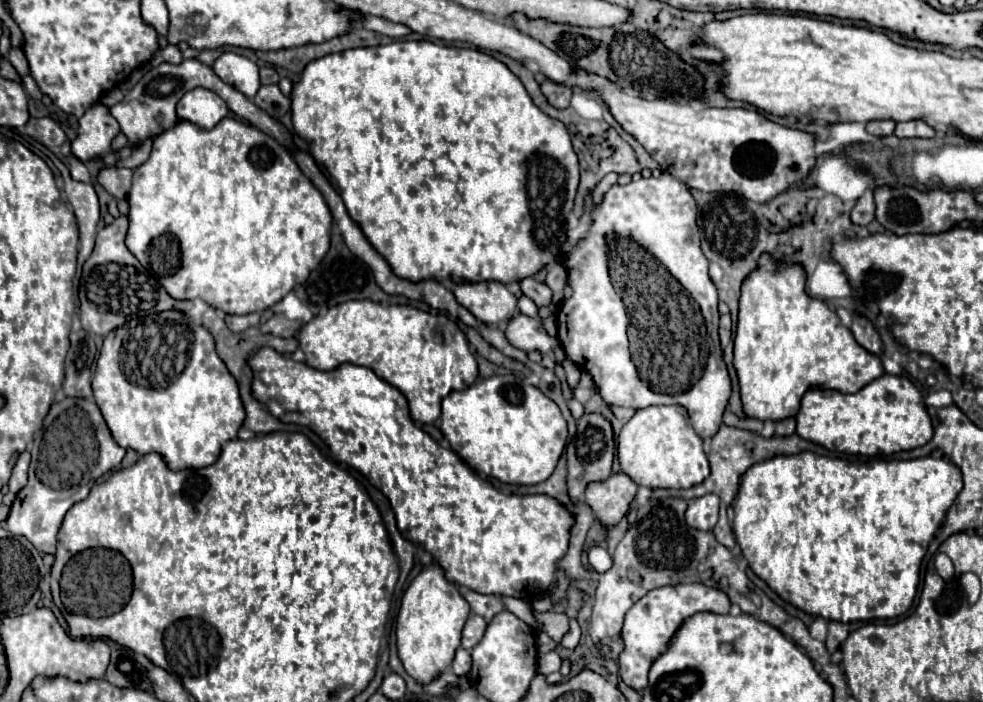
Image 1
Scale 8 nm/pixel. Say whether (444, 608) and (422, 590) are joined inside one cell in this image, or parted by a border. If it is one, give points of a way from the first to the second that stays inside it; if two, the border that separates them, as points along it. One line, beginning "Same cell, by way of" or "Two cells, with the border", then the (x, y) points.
Same cell, by way of (437, 596)

